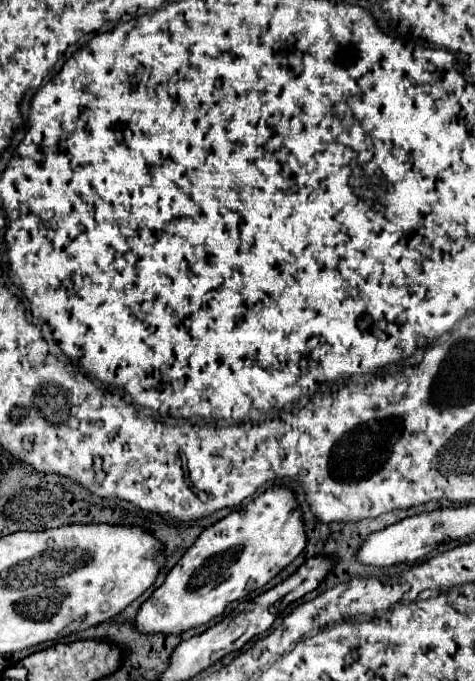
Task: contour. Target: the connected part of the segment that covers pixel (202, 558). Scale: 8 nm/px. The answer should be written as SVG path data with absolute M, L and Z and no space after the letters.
M271 486L245 510L235 510L205 528L197 542L167 574L161 588L143 602L137 612L139 632L181 634L221 616L227 604L243 600L249 592L263 588L307 546L303 512L289 486Z

